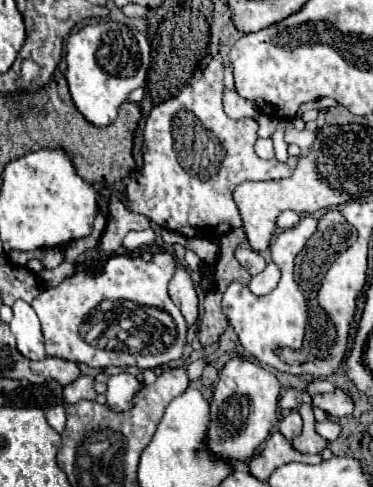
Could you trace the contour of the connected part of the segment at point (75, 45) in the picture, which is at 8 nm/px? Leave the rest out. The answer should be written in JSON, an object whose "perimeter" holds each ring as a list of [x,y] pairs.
{"perimeter":[[[107,20],[87,24],[67,40],[67,84],[77,110],[93,126],[109,126],[117,118],[117,108],[129,92],[145,84],[149,70],[149,40],[143,32]]]}

